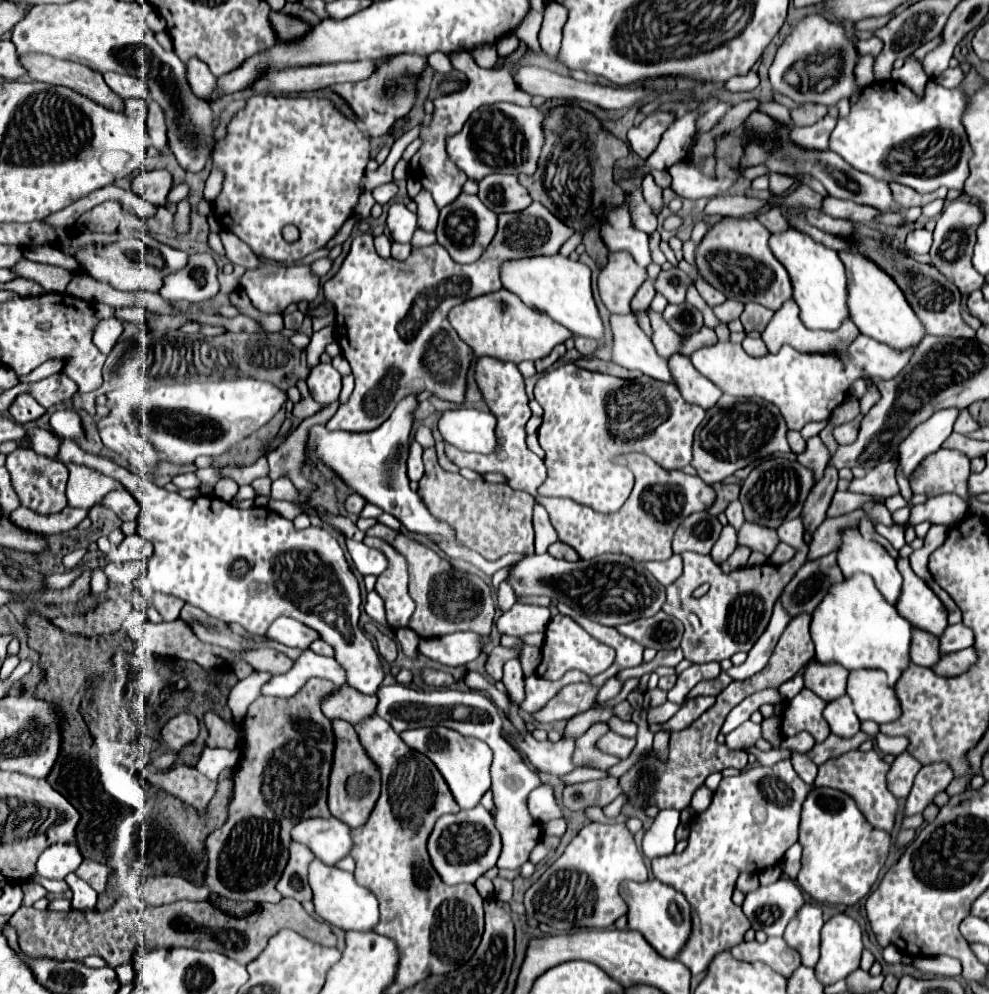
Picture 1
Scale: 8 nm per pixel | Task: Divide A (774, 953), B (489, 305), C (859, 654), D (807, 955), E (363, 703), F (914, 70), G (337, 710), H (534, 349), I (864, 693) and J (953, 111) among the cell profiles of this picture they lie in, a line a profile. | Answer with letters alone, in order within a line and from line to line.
A
B H
C
D
E G
F
I
J

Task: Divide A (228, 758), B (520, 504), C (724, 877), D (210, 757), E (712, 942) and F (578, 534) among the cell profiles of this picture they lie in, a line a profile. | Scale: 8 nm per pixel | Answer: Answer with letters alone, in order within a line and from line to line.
A D
B
C E
F

